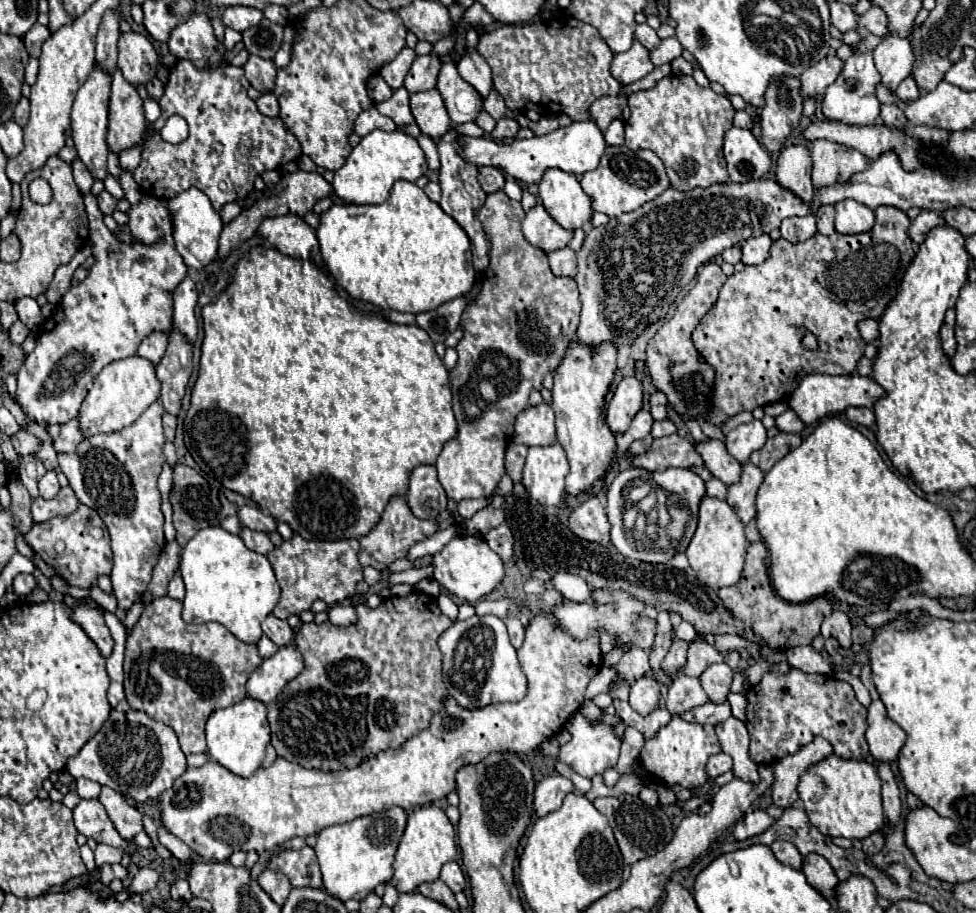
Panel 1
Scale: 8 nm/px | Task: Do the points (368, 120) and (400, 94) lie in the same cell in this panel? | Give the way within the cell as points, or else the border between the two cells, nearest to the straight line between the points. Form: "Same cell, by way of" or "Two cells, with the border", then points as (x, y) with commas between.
Two cells, with the border (374, 106), (377, 108), (377, 111), (381, 113), (381, 115), (386, 115), (387, 117), (390, 117), (395, 122), (395, 125), (397, 125), (398, 128)

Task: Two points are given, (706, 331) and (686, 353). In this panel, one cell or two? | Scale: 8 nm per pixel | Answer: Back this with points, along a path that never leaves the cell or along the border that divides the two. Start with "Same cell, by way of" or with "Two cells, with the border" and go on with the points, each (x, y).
Two cells, with the border (716, 380), (715, 368), (710, 363), (707, 363), (699, 351), (697, 351), (692, 340), (692, 334), (701, 322), (701, 319), (717, 304), (719, 294)

